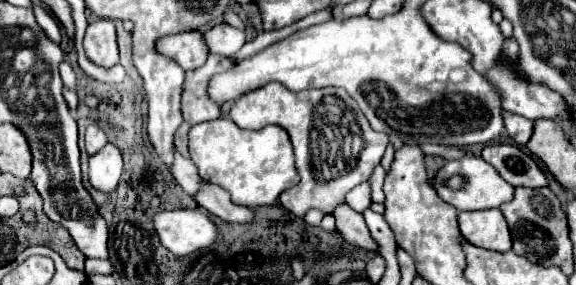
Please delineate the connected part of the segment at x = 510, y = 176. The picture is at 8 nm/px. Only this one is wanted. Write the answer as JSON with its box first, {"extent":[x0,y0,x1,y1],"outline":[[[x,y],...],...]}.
{"extent":[482,145,548,187],"outline":[[[486,145],[482,159],[498,169],[500,177],[510,185],[518,187],[544,187],[548,185],[546,175],[540,171],[536,161],[520,151],[516,145]]]}

